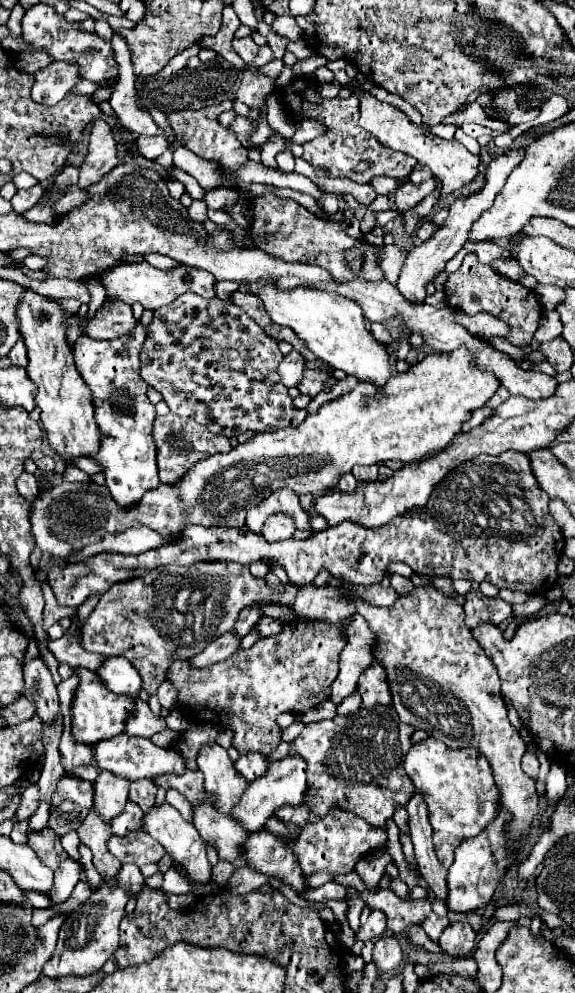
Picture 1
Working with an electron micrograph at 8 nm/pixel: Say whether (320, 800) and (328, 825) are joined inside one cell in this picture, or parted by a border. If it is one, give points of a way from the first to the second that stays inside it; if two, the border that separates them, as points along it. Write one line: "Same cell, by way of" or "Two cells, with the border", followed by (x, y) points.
Two cells, with the border (300, 828), (307, 824), (307, 822), (320, 820), (324, 815), (327, 815), (327, 812), (334, 805), (339, 805), (339, 808), (354, 814)

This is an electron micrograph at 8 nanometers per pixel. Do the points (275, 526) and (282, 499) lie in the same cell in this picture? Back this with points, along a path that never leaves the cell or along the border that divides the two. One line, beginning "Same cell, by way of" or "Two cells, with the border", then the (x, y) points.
Two cells, with the border (261, 533), (267, 518), (280, 513), (291, 517), (296, 529)

